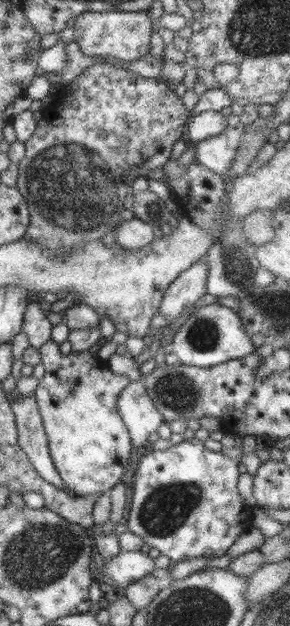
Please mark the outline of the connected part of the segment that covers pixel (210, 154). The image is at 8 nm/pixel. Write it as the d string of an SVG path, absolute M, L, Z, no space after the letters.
M231 114L227 118L227 126L220 134L195 142L196 163L219 175L228 174L230 163L236 157L236 149L240 143L243 125L238 115Z

